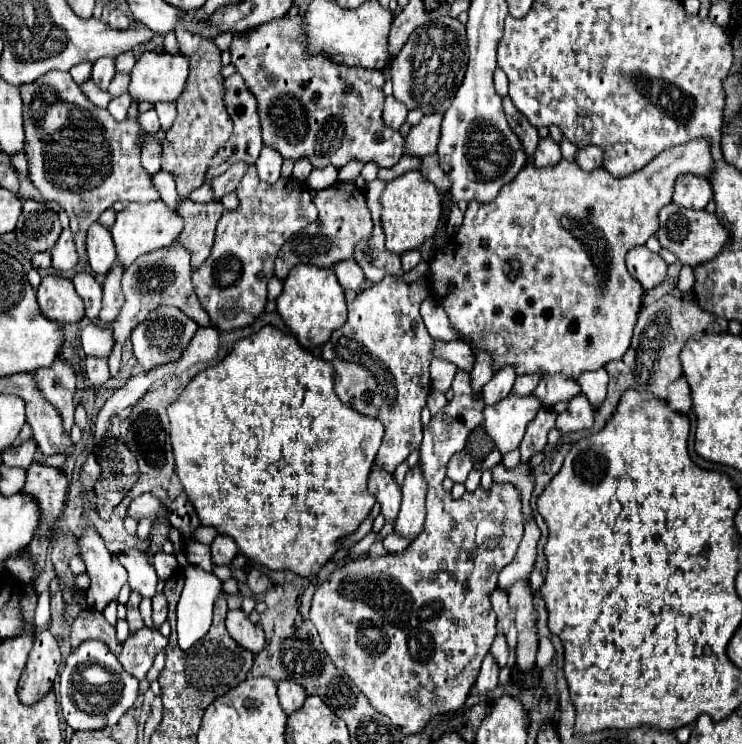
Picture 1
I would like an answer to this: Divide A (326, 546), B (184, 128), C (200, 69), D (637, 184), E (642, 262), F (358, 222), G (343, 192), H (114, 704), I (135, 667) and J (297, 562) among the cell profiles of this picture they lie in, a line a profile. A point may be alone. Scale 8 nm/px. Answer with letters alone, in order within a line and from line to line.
A J
B C
D
E
F G
H
I

